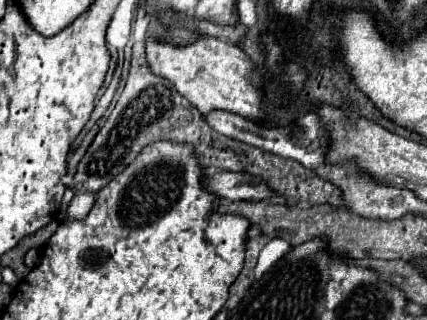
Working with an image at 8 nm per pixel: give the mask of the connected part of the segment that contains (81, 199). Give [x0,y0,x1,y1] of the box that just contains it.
[60,192,96,220]

